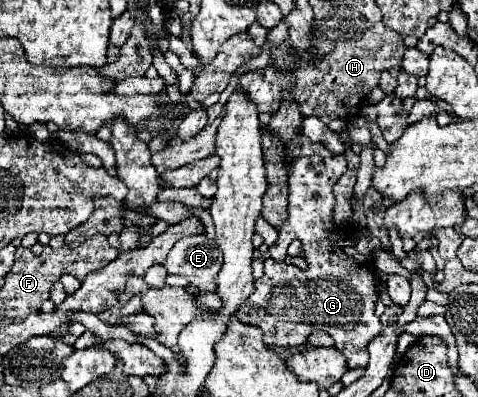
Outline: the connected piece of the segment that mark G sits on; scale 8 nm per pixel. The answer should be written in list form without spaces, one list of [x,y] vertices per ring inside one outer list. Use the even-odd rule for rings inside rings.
[[[304,134],[296,136],[288,142],[288,158],[290,158],[290,174],[288,174],[288,218],[279,229],[278,241],[268,248],[271,258],[264,262],[264,276],[256,280],[256,290],[248,298],[248,302],[260,302],[260,308],[252,308],[250,312],[262,314],[262,332],[264,332],[264,344],[268,346],[280,346],[280,348],[300,348],[306,344],[306,338],[314,334],[316,330],[328,332],[334,339],[334,347],[342,352],[348,360],[348,368],[366,368],[368,364],[368,342],[376,338],[382,332],[382,322],[374,314],[374,306],[378,300],[378,284],[376,284],[376,268],[374,260],[362,256],[354,248],[356,236],[352,234],[352,226],[336,226],[334,224],[334,192],[332,186],[338,182],[338,178],[346,172],[346,156],[332,154],[326,146],[320,142],[310,142]],[[297,239],[302,244],[304,260],[308,262],[306,270],[300,270],[296,266],[284,264],[287,249],[291,240]]]

